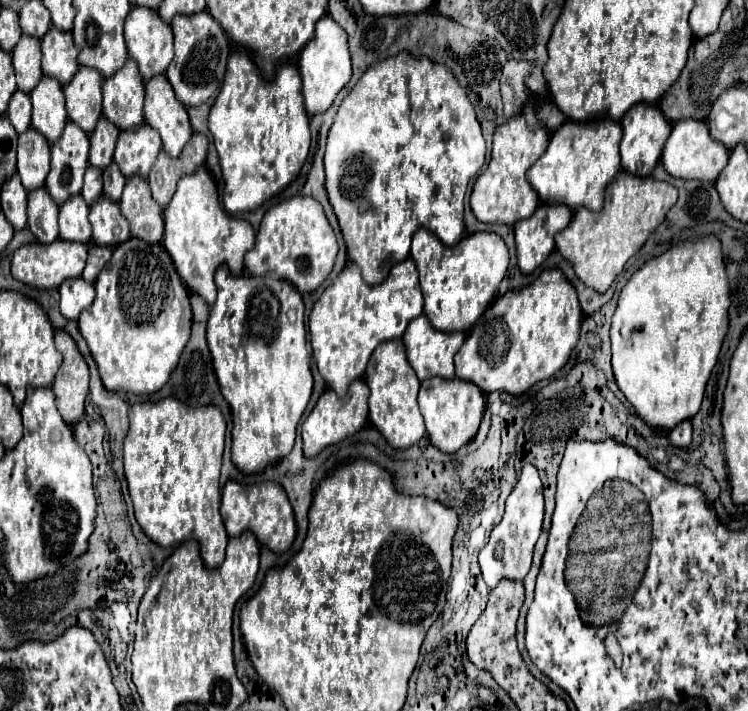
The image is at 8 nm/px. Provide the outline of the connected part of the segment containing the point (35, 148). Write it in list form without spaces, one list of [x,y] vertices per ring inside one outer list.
[[[34,128],[18,136],[18,174],[22,186],[32,192],[44,186],[50,166],[50,144]]]

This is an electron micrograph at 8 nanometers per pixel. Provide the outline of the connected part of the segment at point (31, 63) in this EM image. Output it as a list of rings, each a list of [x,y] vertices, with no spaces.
[[[24,34],[20,38],[20,42],[16,44],[16,48],[12,50],[12,62],[14,62],[14,70],[16,70],[18,90],[30,94],[30,90],[38,84],[38,80],[42,78],[40,58],[42,58],[40,40]]]

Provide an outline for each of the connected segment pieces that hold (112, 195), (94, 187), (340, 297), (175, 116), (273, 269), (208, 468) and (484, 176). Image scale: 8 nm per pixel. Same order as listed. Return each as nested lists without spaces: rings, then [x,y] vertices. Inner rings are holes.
[[[112,162],[104,170],[104,196],[108,196],[110,200],[118,202],[120,196],[122,196],[124,184],[126,184],[126,176],[122,176],[122,172],[118,170],[118,164]]]
[[[88,166],[86,174],[84,174],[82,196],[88,204],[92,204],[94,200],[98,200],[102,196],[102,170],[98,170],[96,166]]]
[[[412,258],[392,266],[388,276],[382,278],[382,284],[374,286],[368,286],[360,278],[358,266],[348,262],[338,278],[316,300],[308,320],[314,360],[328,388],[336,394],[346,394],[348,384],[364,374],[376,346],[402,338],[406,326],[422,314],[422,304],[422,290]]]
[[[158,74],[146,82],[144,120],[160,132],[162,148],[172,158],[178,158],[192,136],[192,128],[186,106],[178,102],[164,74]]]
[[[294,196],[264,214],[256,244],[246,254],[244,266],[252,276],[274,274],[280,280],[292,282],[298,292],[314,292],[332,272],[336,252],[336,234],[332,232],[322,206],[310,196]]]
[[[176,398],[160,402],[134,404],[130,408],[130,430],[124,438],[124,476],[134,504],[134,514],[144,534],[160,546],[176,546],[184,540],[196,540],[206,568],[218,568],[224,562],[228,534],[220,516],[220,464],[224,452],[226,422],[216,406],[186,406]]]
[[[526,106],[520,112],[520,116],[504,122],[494,130],[490,162],[486,170],[476,178],[470,194],[470,208],[478,218],[478,222],[512,226],[514,222],[530,218],[530,214],[534,214],[534,210],[540,204],[540,198],[538,192],[534,192],[532,186],[528,184],[526,170],[544,154],[548,142],[550,132],[536,118],[536,110],[532,106]]]

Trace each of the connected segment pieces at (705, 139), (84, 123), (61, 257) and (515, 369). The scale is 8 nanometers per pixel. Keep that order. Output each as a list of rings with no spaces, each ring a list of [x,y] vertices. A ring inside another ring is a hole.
[[[692,118],[674,122],[672,134],[670,134],[670,138],[664,146],[664,154],[662,154],[662,164],[668,174],[686,178],[686,180],[716,182],[716,178],[724,170],[726,162],[728,162],[728,148],[722,146],[720,142],[716,142],[714,138],[710,138],[706,122],[698,122]]]
[[[78,68],[72,82],[64,86],[68,118],[82,130],[92,132],[102,116],[102,76],[96,70]]]
[[[54,240],[50,244],[24,244],[20,246],[12,256],[12,276],[18,282],[24,282],[34,288],[56,288],[66,278],[78,278],[82,276],[82,270],[86,266],[88,258],[88,244],[78,244],[70,240]]]
[[[560,268],[544,270],[536,282],[498,296],[482,314],[456,354],[456,376],[474,382],[486,394],[494,390],[522,394],[536,382],[554,376],[570,360],[582,318],[570,280]]]

